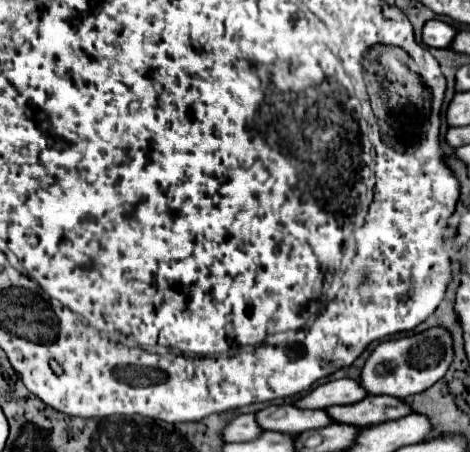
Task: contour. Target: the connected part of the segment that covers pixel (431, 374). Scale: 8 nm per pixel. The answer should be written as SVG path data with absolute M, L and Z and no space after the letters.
M429 328L421 334L401 336L397 340L387 340L375 346L369 354L359 384L365 388L367 396L393 396L407 398L431 388L453 362L451 334L445 328Z

